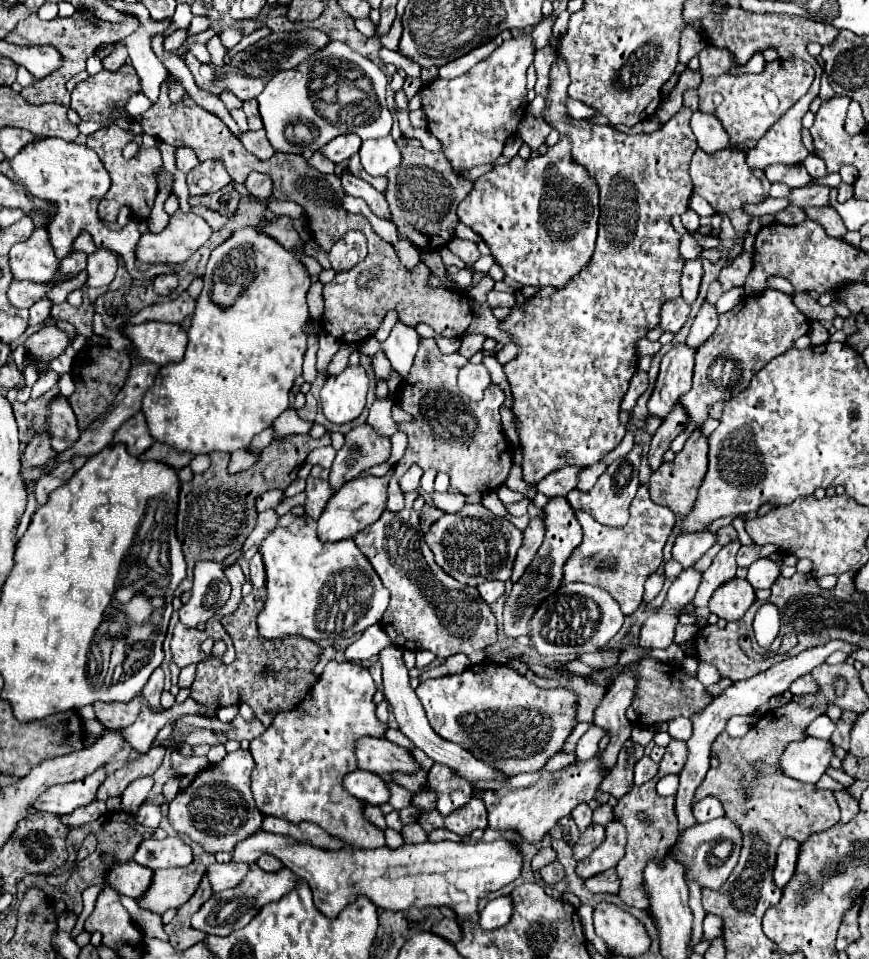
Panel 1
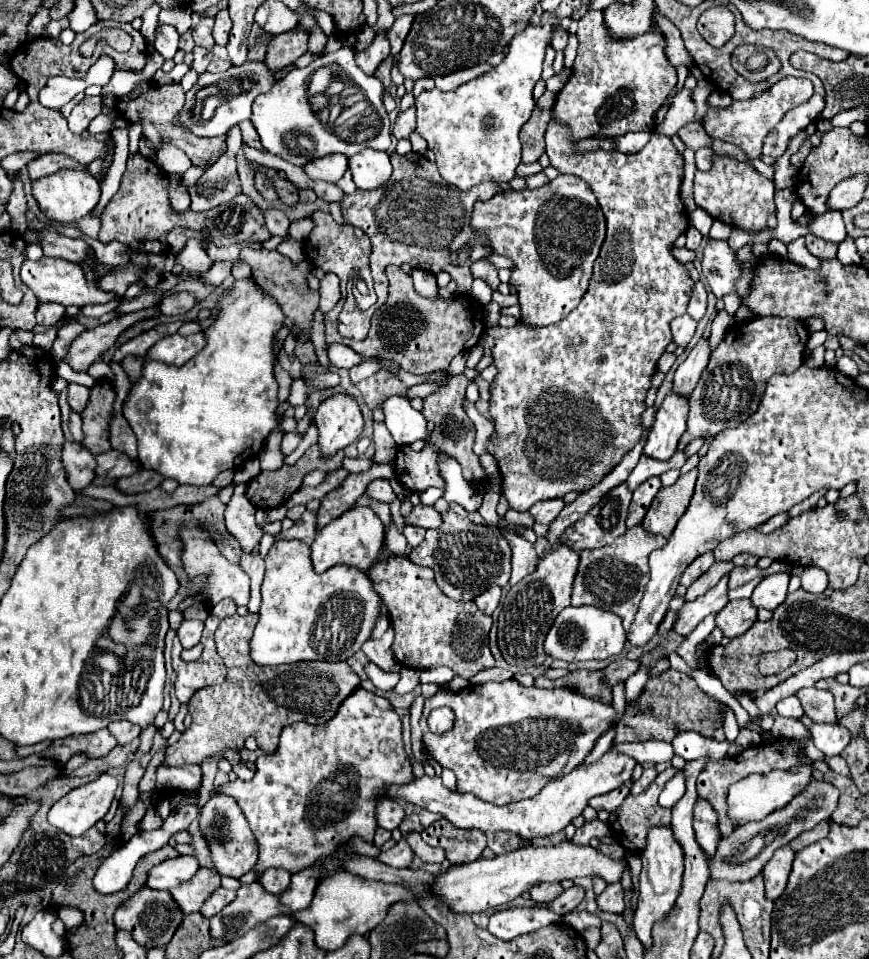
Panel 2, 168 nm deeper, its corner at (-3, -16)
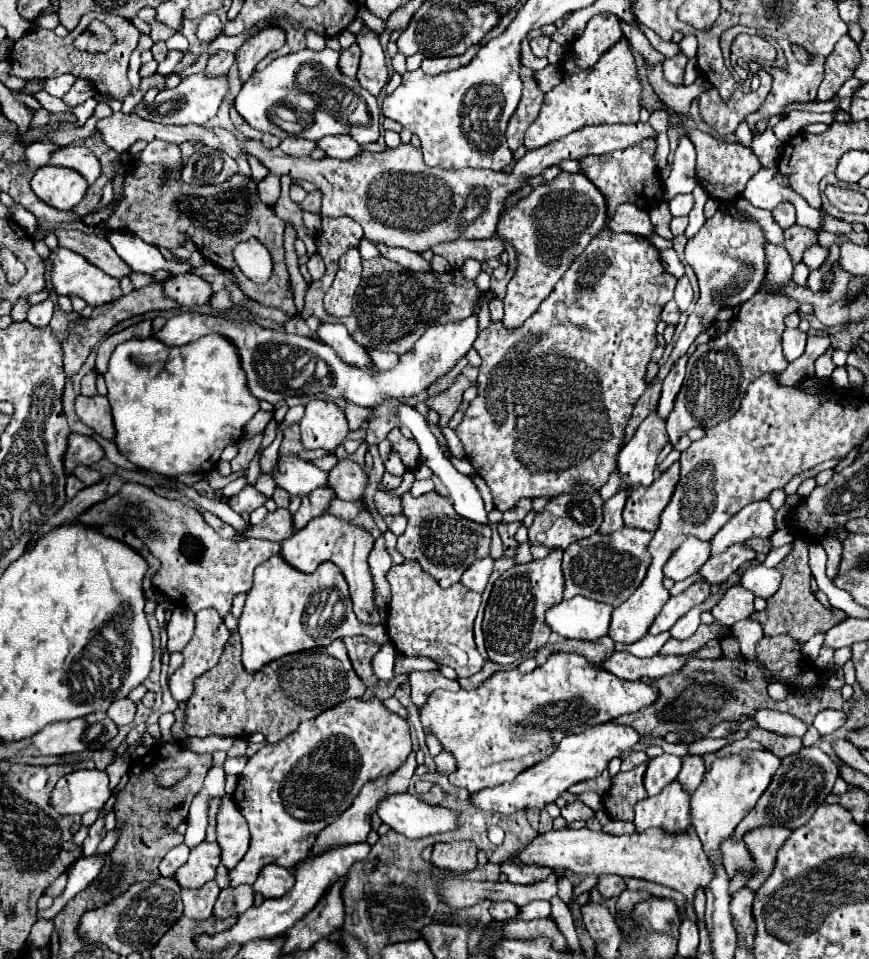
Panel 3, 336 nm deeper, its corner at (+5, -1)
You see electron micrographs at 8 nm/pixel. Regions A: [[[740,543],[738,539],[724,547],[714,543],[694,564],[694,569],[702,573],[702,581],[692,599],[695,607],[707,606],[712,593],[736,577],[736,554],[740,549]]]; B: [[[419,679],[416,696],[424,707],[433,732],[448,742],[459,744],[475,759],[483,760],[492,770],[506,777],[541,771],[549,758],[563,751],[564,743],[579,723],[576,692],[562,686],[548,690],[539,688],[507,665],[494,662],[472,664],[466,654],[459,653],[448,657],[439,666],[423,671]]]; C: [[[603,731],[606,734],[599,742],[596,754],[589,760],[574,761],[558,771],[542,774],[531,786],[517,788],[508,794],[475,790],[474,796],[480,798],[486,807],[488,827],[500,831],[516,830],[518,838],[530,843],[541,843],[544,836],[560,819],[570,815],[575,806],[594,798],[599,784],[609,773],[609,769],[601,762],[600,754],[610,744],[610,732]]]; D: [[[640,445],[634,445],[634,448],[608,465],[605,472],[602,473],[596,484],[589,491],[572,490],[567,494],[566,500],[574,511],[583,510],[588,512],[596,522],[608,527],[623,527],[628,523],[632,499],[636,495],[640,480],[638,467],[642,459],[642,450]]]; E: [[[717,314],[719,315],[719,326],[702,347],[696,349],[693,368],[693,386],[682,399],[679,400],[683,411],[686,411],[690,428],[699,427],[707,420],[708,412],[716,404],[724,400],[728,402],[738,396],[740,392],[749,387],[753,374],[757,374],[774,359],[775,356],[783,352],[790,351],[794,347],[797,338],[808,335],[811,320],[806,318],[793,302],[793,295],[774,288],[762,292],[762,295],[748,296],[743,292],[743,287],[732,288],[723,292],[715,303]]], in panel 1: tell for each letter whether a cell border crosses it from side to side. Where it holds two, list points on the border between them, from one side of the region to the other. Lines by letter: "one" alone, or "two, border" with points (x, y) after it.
A: two, border (723, 547), (712, 560), (702, 573)
B: two, border (472, 666), (460, 672), (426, 678), (421, 681)
C: one
D: one
E: two, border (745, 295), (733, 307), (718, 314)

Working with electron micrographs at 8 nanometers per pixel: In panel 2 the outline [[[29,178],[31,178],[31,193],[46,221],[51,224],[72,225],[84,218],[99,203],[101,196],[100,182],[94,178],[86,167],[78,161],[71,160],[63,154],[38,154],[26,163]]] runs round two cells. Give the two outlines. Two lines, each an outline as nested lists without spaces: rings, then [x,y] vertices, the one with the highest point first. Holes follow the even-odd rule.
[[[40,153],[34,157],[34,159],[31,159],[29,163],[26,163],[26,167],[31,180],[41,179],[43,176],[55,174],[55,172],[63,168],[74,170],[86,169],[86,167],[79,164],[78,161],[71,160],[71,158],[63,154],[54,153]]]
[[[65,169],[41,179],[33,179],[31,193],[46,221],[51,224],[72,225],[84,218],[99,203],[101,196],[100,182],[87,169]]]

